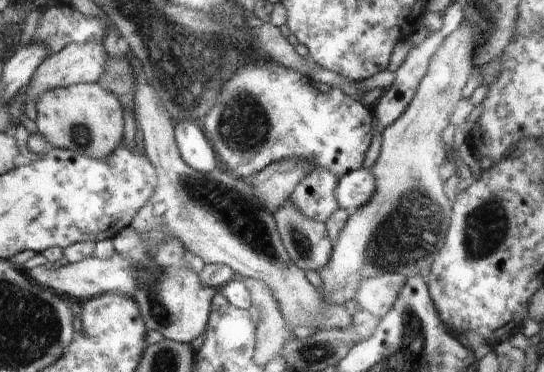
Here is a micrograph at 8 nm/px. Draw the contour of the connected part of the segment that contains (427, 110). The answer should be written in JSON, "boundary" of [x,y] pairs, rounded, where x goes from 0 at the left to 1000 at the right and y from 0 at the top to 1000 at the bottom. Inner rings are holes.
{"boundary":[[[849,67],[836,78],[801,134],[789,164],[781,204],[765,237],[757,272],[743,296],[743,304],[721,336],[708,341],[700,374],[700,403],[682,462],[689,476],[689,516],[665,556],[643,573],[636,599],[629,608],[619,645],[612,653],[607,696],[599,712],[585,726],[592,755],[592,772],[585,782],[607,817],[632,820],[636,809],[651,809],[658,769],[676,750],[702,739],[706,728],[739,728],[746,734],[750,707],[757,718],[757,739],[787,739],[787,723],[805,685],[805,675],[816,659],[822,621],[825,618],[825,578],[829,551],[813,513],[813,478],[809,478],[809,444],[820,422],[829,422],[827,406],[816,376],[813,352],[824,341],[831,304],[838,298],[842,272],[851,263],[849,239],[860,218],[860,207],[871,199],[869,175],[873,132],[873,99],[868,78],[849,78]],[[750,685],[761,685],[761,702],[750,702]]]}

